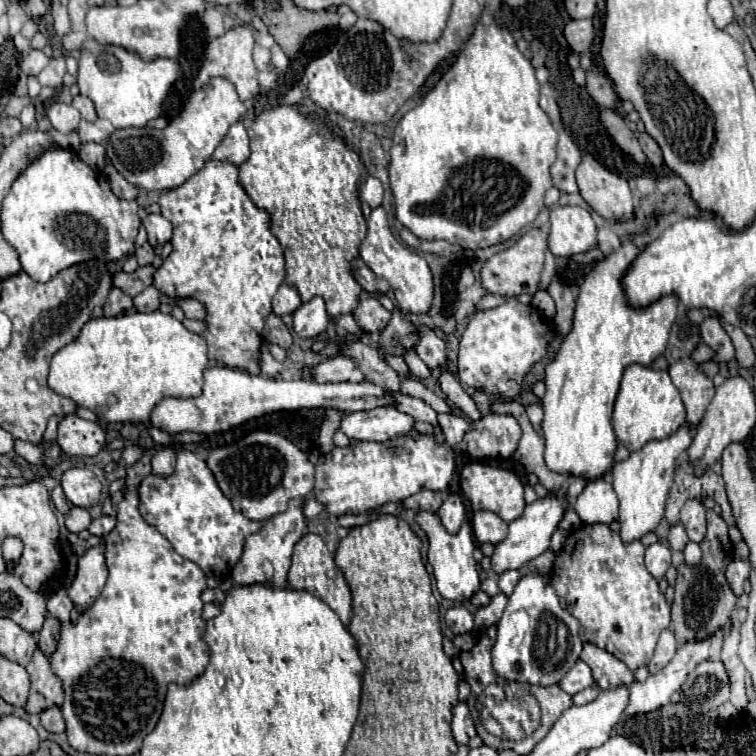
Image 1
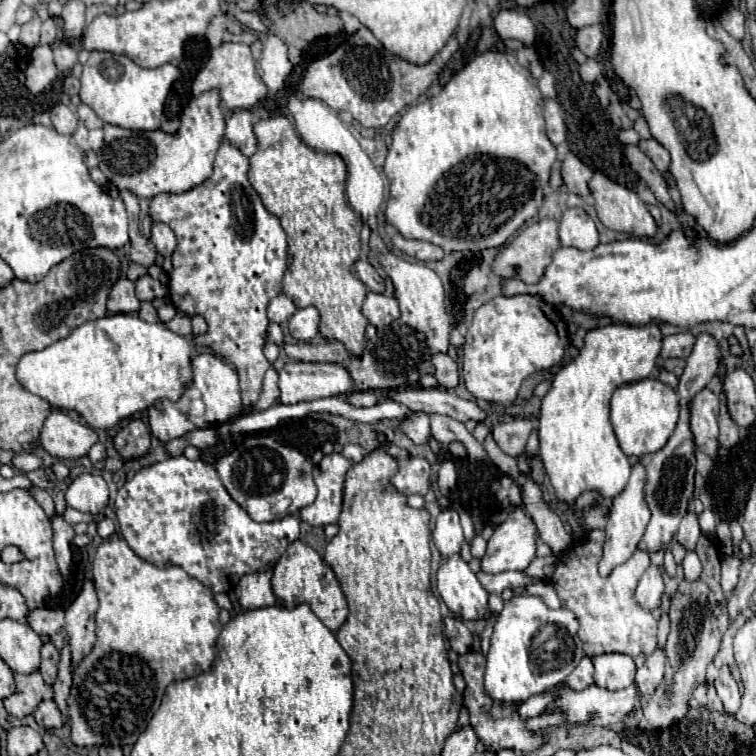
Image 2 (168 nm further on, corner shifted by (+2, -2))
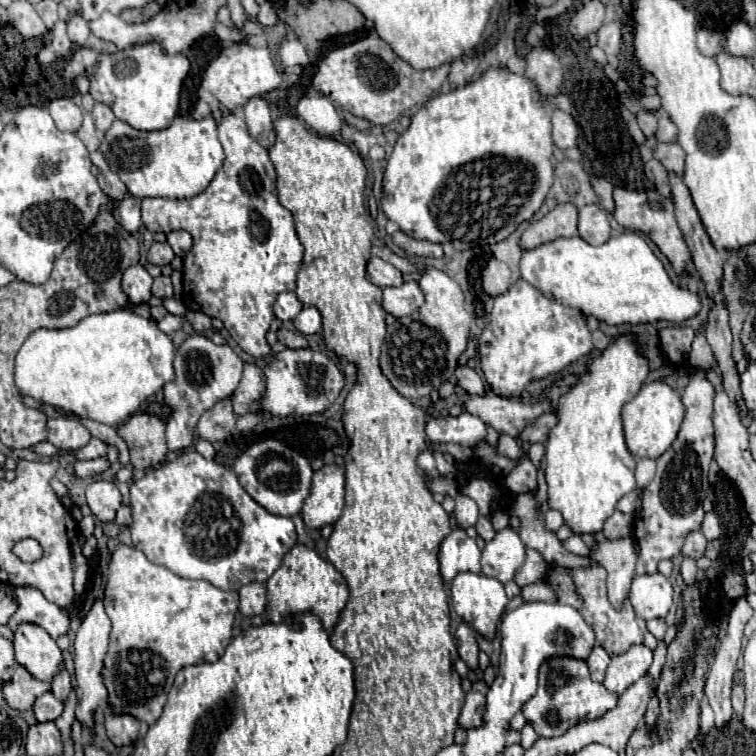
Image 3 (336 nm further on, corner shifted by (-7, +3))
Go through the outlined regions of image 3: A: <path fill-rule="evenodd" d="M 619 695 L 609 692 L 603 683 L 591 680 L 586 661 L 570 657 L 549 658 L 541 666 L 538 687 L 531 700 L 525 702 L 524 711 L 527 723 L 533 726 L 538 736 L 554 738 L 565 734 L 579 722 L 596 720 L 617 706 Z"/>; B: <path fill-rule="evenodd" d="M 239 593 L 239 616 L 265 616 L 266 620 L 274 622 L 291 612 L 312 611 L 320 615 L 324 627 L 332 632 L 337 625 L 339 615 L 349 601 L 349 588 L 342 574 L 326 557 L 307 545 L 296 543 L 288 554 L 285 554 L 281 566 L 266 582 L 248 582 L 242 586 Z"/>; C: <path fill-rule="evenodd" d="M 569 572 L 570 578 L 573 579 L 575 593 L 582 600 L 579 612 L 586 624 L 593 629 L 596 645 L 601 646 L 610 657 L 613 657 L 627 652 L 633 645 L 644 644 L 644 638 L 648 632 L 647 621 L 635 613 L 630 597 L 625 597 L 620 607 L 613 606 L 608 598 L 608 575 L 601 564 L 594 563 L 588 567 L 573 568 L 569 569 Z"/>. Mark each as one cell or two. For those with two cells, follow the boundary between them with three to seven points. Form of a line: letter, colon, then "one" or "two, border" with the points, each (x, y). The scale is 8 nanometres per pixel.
A: one
B: two, border (266, 582), (267, 598), (266, 614)
C: one

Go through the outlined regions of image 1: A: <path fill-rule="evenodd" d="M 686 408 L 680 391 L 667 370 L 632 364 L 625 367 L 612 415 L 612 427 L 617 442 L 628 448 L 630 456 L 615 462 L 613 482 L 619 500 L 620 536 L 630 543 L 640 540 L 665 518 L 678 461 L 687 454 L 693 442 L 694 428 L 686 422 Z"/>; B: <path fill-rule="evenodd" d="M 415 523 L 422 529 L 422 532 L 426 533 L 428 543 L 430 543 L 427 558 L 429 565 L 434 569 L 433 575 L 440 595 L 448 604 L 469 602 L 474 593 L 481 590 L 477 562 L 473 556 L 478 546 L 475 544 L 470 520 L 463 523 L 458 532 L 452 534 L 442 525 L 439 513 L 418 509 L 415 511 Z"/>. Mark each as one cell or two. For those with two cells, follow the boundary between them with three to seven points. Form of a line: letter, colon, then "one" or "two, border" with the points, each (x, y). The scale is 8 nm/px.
A: two, border (685, 422), (668, 436), (650, 440), (638, 450), (631, 452)
B: one

